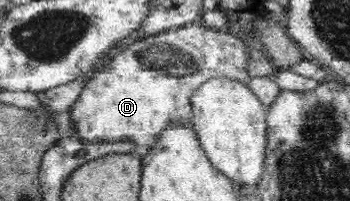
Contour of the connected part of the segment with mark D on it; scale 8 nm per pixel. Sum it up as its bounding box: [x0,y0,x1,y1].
[69,21,251,150]

